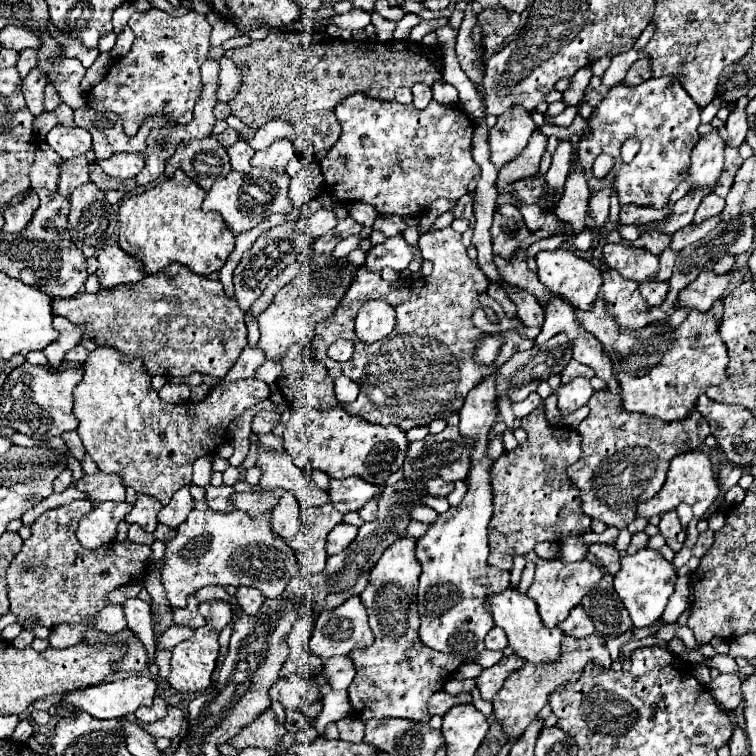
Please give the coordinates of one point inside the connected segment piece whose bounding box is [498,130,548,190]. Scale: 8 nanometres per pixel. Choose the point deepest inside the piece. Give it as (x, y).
(526, 164)

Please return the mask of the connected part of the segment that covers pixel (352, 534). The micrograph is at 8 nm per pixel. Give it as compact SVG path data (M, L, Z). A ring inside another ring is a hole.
M338 524L336 528L332 528L332 532L328 534L328 544L326 544L326 552L328 556L342 552L354 538L356 538L358 528L350 526L350 524Z

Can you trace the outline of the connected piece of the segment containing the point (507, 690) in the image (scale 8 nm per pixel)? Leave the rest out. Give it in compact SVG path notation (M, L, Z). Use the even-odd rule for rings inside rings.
M564 634L562 640L562 650L560 650L560 660L556 664L532 664L526 662L522 668L512 672L508 680L504 682L502 690L496 694L492 700L494 704L494 716L502 722L504 732L508 738L516 738L524 732L524 728L536 718L536 714L548 704L548 694L556 690L564 682L576 682L586 668L586 664L600 664L602 668L610 668L610 654L606 648L606 638L600 634L592 634L586 638L572 638Z

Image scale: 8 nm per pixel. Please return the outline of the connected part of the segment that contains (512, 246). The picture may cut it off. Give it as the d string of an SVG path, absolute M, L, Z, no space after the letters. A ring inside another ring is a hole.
M504 204L494 212L492 222L492 250L496 256L510 260L520 244L530 236L520 210L514 204Z

